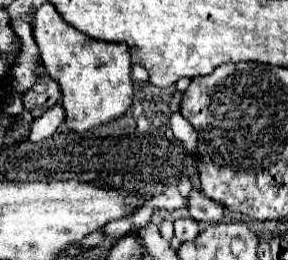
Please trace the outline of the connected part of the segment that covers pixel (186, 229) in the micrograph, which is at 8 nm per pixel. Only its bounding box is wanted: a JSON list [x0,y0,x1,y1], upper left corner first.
[174,219,198,241]

